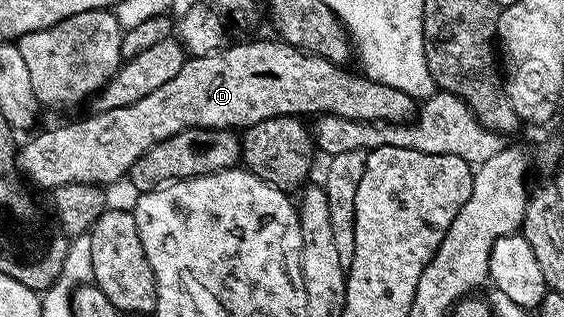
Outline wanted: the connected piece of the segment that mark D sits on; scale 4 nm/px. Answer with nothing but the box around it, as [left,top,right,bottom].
[17,41,416,189]

